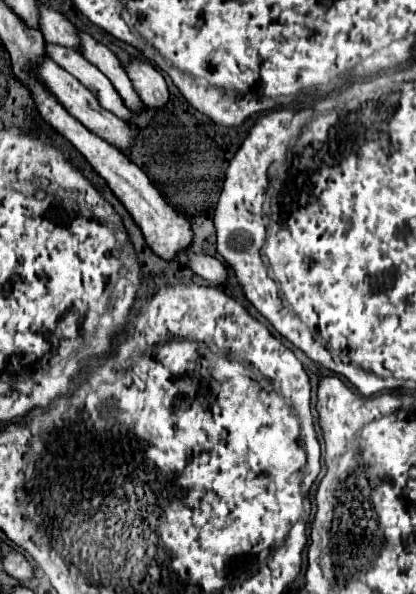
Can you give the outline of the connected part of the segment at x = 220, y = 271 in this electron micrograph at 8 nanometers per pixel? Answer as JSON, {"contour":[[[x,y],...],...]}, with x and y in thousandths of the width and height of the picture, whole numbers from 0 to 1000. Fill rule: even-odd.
{"contour":[[[452,424],[457,428],[457,448],[462,448],[462,455],[476,461],[476,465],[486,465],[490,471],[500,471],[500,475],[510,475],[510,478],[543,478],[543,471],[548,471],[548,455],[538,451],[538,444],[534,441],[524,441],[519,434],[510,434],[510,431],[495,431],[495,428],[486,428],[486,431],[466,431],[466,424]]]}

